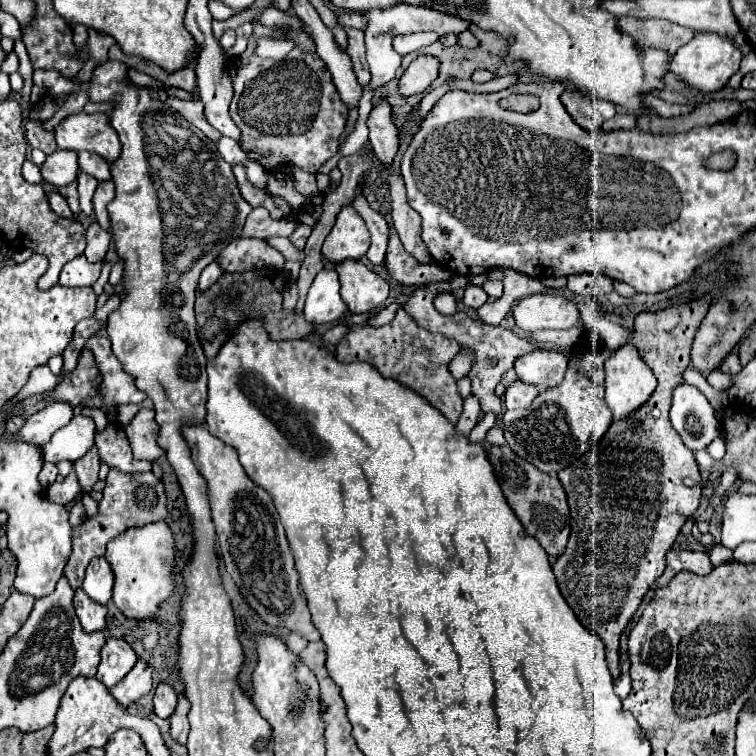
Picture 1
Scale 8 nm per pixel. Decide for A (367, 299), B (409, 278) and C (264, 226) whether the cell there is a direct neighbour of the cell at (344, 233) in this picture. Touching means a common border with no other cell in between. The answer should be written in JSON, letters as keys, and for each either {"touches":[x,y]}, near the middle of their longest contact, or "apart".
{"A":{"touches":[347,258]},"B":"apart","C":"apart"}

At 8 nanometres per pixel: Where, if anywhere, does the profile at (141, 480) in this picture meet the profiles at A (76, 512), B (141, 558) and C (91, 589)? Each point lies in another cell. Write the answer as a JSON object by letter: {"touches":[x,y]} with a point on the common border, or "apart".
{"A":{"touches":[80,524]},"B":{"touches":[128,528]},"C":{"touches":[87,567]}}

